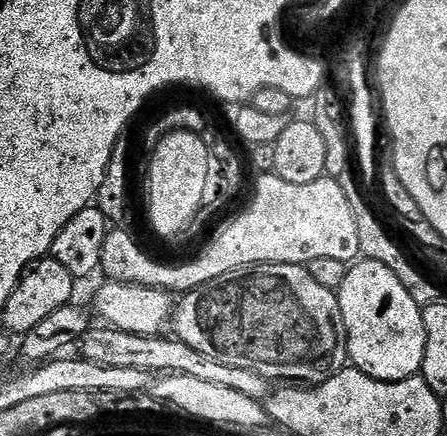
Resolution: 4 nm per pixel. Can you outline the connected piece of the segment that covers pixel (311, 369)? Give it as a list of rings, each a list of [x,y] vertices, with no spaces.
[[[245,265],[189,290],[178,301],[171,313],[172,332],[187,347],[195,347],[207,359],[227,363],[227,367],[247,367],[269,383],[300,383],[305,387],[327,383],[346,368],[347,338],[339,299],[334,290],[315,283],[304,265]]]

